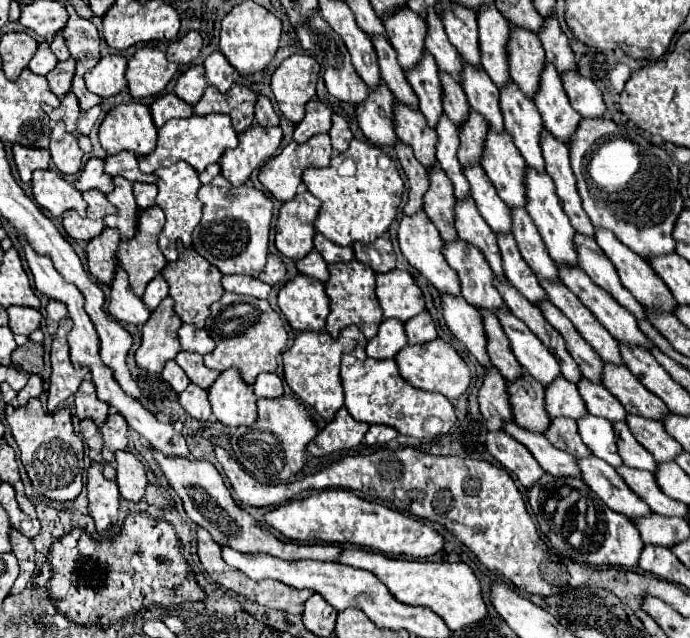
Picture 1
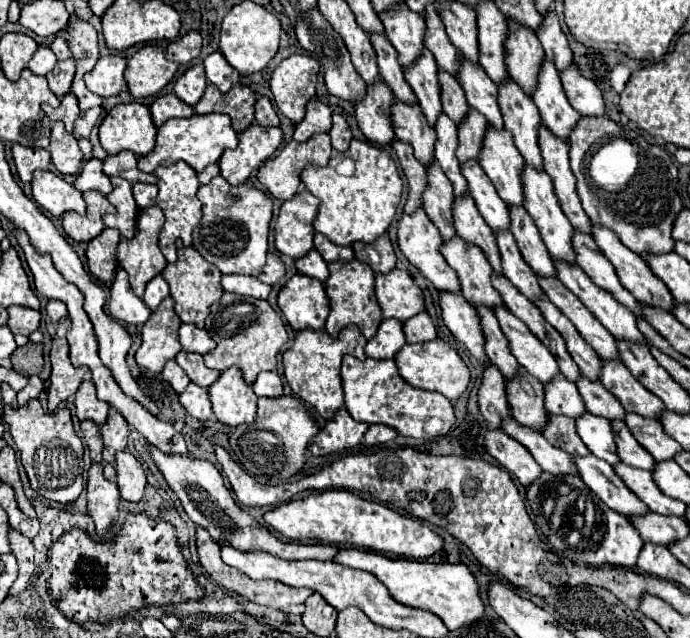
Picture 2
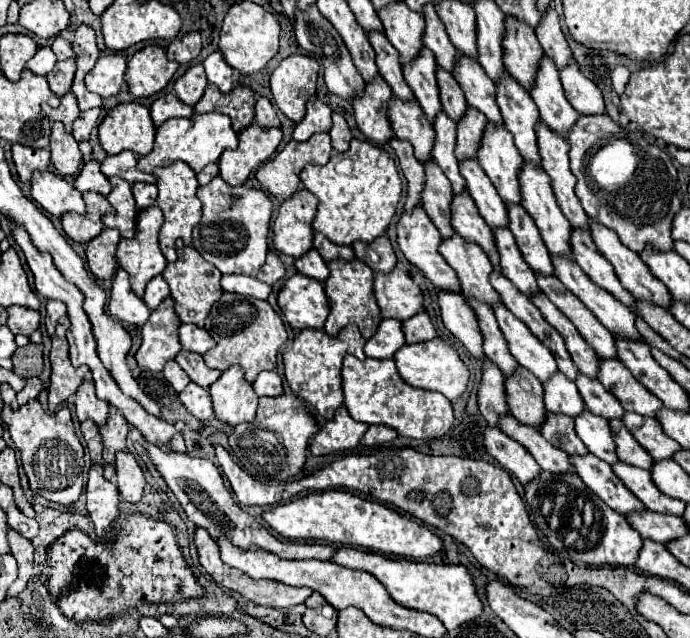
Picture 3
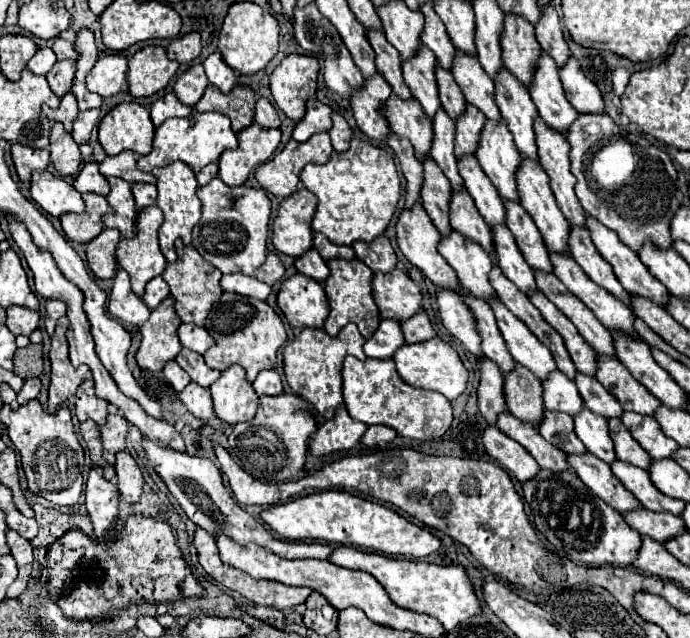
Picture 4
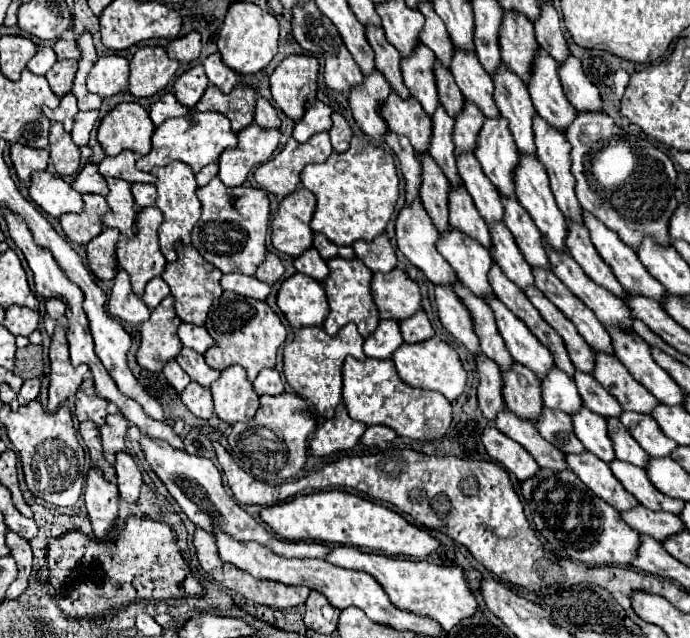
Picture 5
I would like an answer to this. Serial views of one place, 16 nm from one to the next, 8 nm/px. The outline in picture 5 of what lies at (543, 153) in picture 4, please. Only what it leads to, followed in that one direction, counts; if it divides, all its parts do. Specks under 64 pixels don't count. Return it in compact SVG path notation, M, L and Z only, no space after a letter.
M540 116L534 120L536 154L550 176L550 188L556 204L568 220L582 224L582 208L574 194L574 176L570 172L570 144L562 132L548 126Z

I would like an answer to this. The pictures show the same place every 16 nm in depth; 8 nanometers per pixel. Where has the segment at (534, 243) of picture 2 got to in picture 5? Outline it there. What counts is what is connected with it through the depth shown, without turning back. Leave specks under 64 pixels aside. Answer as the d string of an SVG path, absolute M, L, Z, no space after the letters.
M502 198L502 204L504 204L504 224L514 234L516 244L518 244L520 252L524 254L526 262L532 268L550 270L550 260L548 260L546 248L542 244L542 234L536 228L534 220L528 216L528 212L516 200Z

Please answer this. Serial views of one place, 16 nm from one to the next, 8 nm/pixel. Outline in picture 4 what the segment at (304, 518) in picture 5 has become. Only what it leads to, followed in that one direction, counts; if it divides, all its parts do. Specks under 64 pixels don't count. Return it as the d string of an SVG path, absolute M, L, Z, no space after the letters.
M342 490L308 494L304 498L272 506L262 512L262 520L286 540L318 540L326 544L358 546L388 556L392 554L406 558L424 558L442 546L440 538L436 538L426 526L420 526L382 504Z

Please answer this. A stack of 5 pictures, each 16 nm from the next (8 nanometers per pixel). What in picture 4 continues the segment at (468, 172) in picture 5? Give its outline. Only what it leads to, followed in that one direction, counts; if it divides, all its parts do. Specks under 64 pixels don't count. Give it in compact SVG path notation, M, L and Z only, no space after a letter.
M458 160L460 176L466 182L466 190L476 202L476 208L480 216L486 220L486 224L494 226L506 226L506 208L500 196L496 196L496 188L480 168L478 160Z

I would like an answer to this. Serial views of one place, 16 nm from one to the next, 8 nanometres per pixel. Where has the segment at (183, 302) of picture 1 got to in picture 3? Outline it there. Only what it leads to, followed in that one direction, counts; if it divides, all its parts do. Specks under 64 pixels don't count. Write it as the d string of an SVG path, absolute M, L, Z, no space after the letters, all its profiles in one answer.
M192 246L184 248L184 252L178 256L178 260L174 264L168 264L162 272L162 278L168 282L170 286L170 296L176 302L176 314L180 316L182 322L190 322L196 324L198 328L204 326L206 316L210 314L210 306L220 300L222 296L222 286L220 286L220 272L216 272L216 268L212 268L212 264L208 264Z

